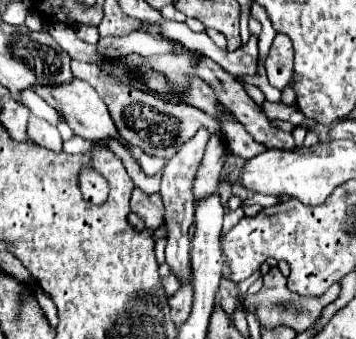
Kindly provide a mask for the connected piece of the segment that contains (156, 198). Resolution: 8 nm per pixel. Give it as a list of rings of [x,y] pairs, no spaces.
[[[135,187],[131,195],[131,211],[145,221],[147,229],[157,229],[159,225],[165,223],[165,207],[161,193],[149,195],[143,193],[139,187]]]

